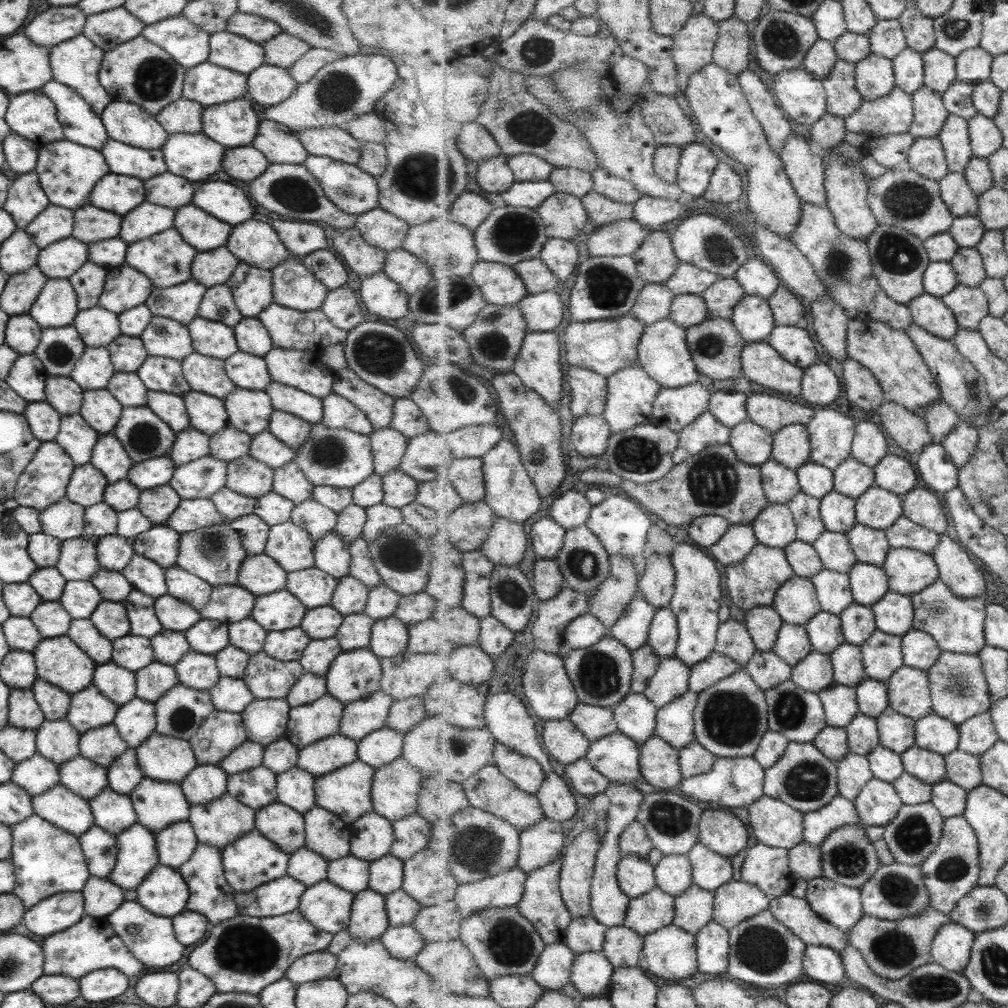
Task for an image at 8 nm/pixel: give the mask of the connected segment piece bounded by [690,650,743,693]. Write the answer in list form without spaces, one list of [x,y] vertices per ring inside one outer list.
[[[715,650],[708,659],[702,660],[700,663],[692,666],[690,690],[702,693],[704,690],[715,686],[720,680],[735,674],[742,667],[730,656],[721,654]]]

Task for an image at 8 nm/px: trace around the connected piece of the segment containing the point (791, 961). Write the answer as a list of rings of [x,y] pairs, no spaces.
[[[769,910],[731,929],[730,944],[730,963],[727,972],[736,982],[750,983],[763,988],[765,986],[779,988],[783,984],[793,985],[793,982],[797,982],[805,974],[803,956],[807,944],[777,920]]]

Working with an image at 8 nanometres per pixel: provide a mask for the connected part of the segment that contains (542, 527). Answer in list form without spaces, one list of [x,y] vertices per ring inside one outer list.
[[[543,517],[533,523],[530,530],[533,543],[533,555],[541,559],[555,559],[564,547],[567,529],[553,517]]]

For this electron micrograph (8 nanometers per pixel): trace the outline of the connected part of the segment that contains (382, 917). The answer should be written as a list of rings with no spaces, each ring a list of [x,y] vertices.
[[[368,888],[353,895],[349,924],[345,930],[357,943],[378,940],[388,928],[384,895]]]

